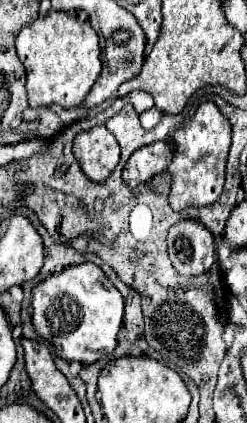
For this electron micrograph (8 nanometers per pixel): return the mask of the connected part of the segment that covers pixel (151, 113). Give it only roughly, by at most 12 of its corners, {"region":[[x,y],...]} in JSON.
{"region":[[156,108],[140,114],[144,128],[154,128],[162,114]]}

